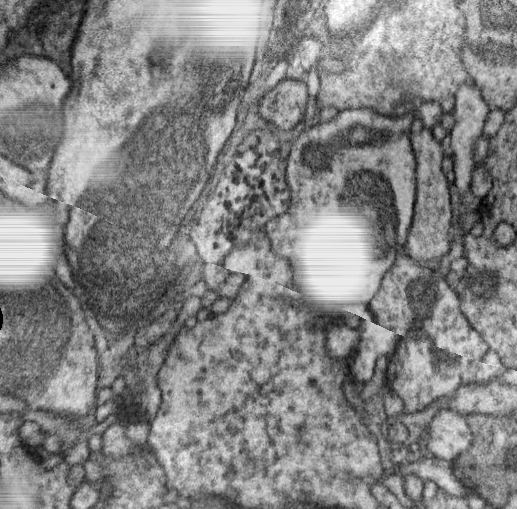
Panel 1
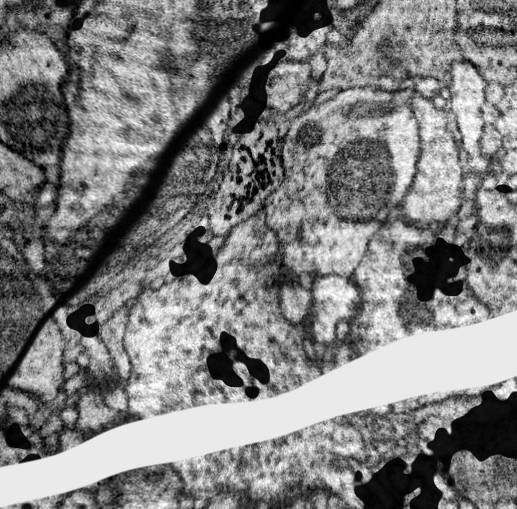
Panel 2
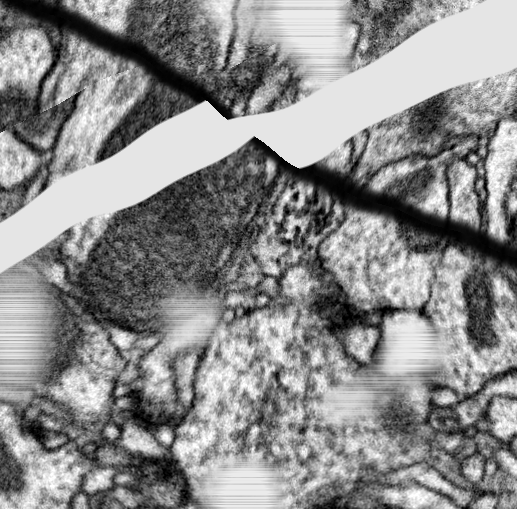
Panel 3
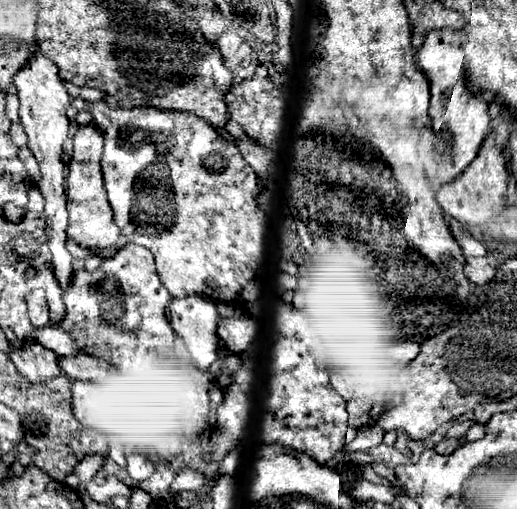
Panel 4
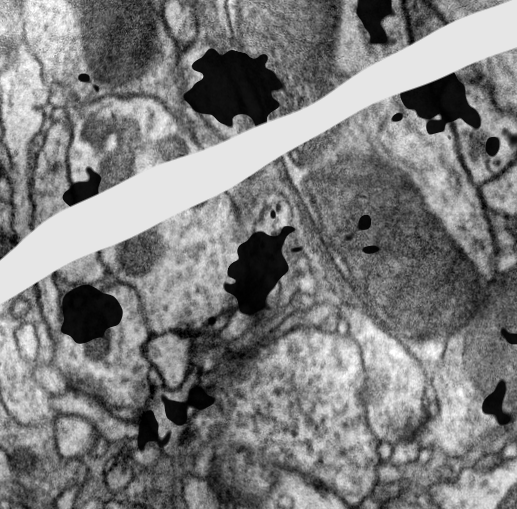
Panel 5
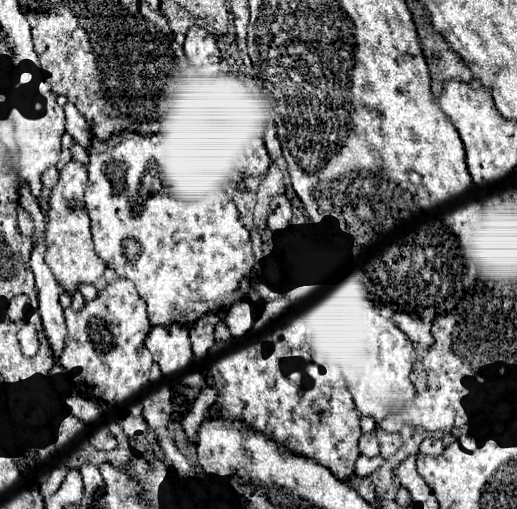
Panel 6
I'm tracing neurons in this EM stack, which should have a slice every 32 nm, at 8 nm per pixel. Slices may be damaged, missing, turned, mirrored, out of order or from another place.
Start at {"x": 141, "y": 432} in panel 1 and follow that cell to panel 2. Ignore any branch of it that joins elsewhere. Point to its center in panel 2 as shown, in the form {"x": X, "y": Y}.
{"x": 116, "y": 399}

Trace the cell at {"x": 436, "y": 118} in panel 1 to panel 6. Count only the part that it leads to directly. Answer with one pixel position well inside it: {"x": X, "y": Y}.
{"x": 155, "y": 218}

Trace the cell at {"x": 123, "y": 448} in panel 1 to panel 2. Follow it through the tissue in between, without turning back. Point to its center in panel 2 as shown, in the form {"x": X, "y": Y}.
{"x": 95, "y": 414}

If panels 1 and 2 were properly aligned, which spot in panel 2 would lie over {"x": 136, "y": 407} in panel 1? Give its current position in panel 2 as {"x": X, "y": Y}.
{"x": 107, "y": 376}

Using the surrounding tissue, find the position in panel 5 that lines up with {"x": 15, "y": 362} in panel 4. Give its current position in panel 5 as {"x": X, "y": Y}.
{"x": 5, "y": 402}

